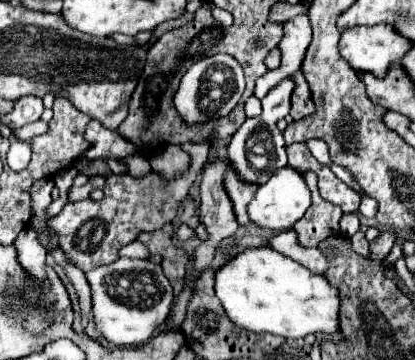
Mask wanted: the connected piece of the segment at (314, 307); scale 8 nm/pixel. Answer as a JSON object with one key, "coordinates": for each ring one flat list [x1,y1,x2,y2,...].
{"coordinates":[[269,246,247,248,223,264,215,276,215,294,233,324,247,332,305,338,315,332,335,332,339,326,337,288,333,288,327,278,311,274]]}

